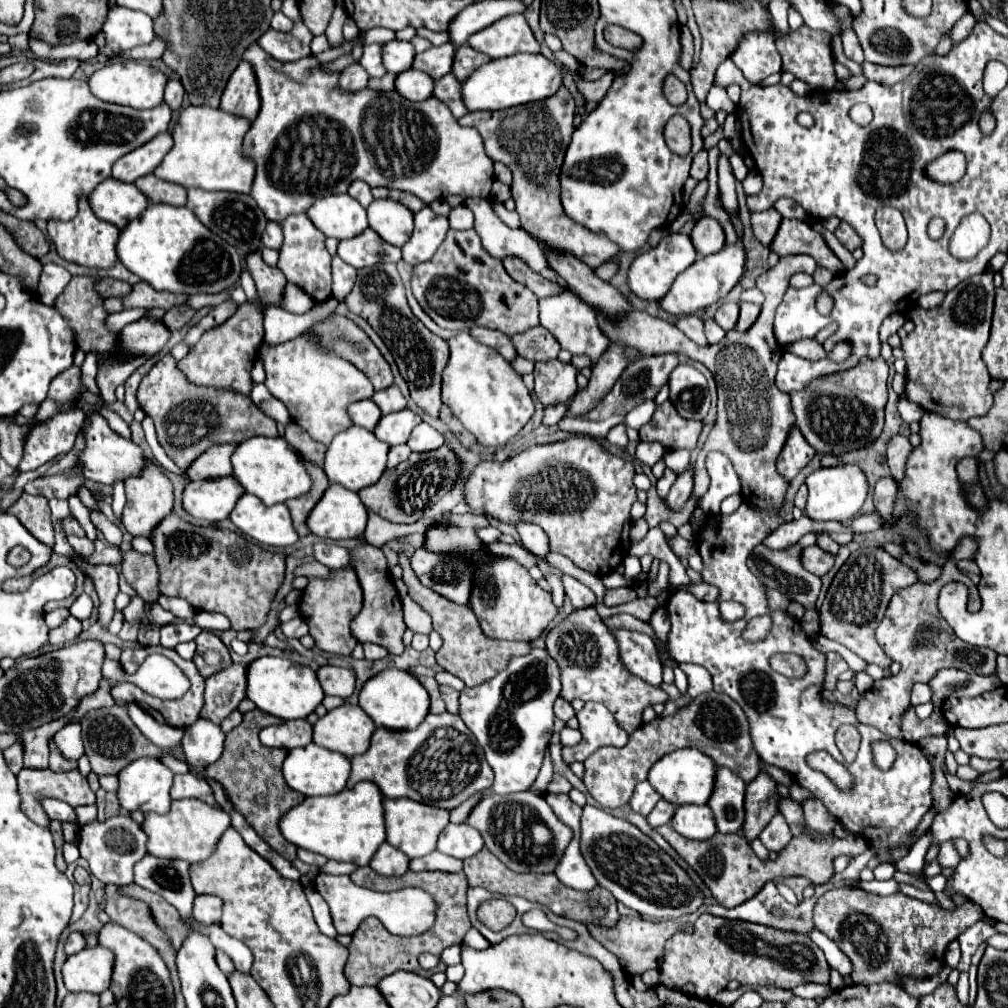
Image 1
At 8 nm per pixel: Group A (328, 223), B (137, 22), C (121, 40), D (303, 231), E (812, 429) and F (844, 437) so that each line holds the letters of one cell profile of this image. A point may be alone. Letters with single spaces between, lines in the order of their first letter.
A
B C
D
E F

